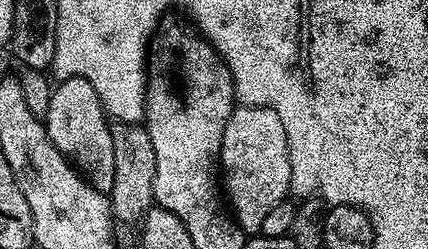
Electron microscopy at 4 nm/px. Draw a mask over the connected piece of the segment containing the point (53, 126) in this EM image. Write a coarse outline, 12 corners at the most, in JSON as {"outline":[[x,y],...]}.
{"outline":[[60,80],[43,122],[94,189],[115,185],[110,120],[91,81]]}

